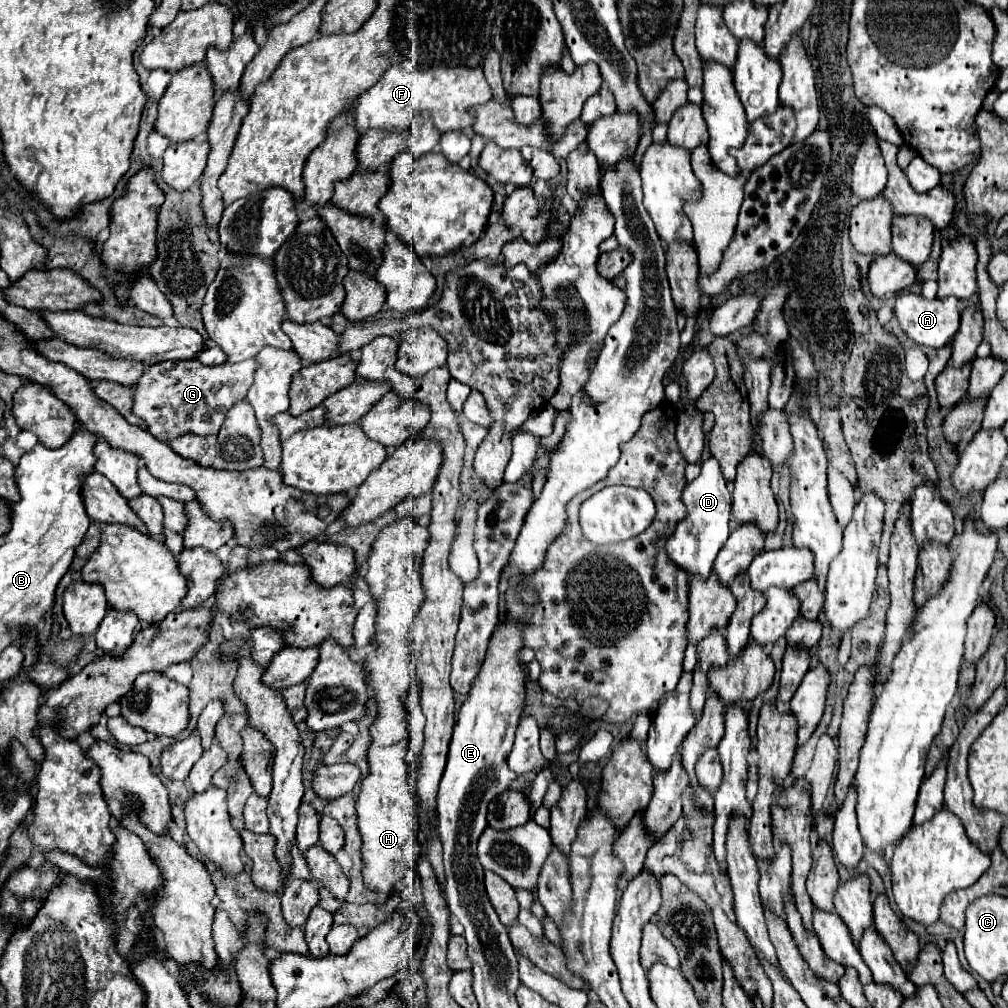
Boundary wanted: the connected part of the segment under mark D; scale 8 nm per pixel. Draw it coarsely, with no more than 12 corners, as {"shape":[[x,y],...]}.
{"shape":[[714,457],[686,485],[688,517],[666,541],[688,575],[708,577],[732,497]]}

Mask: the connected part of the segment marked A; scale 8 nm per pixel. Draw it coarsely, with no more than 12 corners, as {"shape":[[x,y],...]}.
{"shape":[[904,291],[896,317],[924,347],[944,347],[960,327],[958,299]]}

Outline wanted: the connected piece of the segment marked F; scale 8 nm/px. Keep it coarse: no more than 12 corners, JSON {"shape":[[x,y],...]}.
{"shape":[[402,61],[360,95],[356,131],[468,129],[492,99],[482,65]]}

